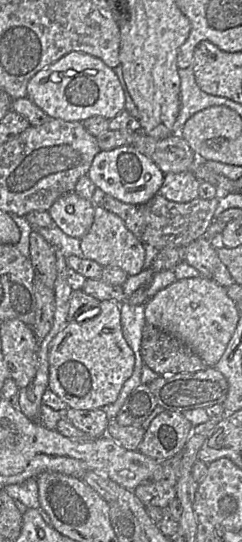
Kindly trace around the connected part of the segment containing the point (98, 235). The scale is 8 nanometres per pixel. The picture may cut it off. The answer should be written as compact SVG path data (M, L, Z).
M100 205L95 206L94 221L89 231L80 238L80 247L84 258L96 261L102 267L118 267L129 276L144 269L144 244L126 227L119 216Z

